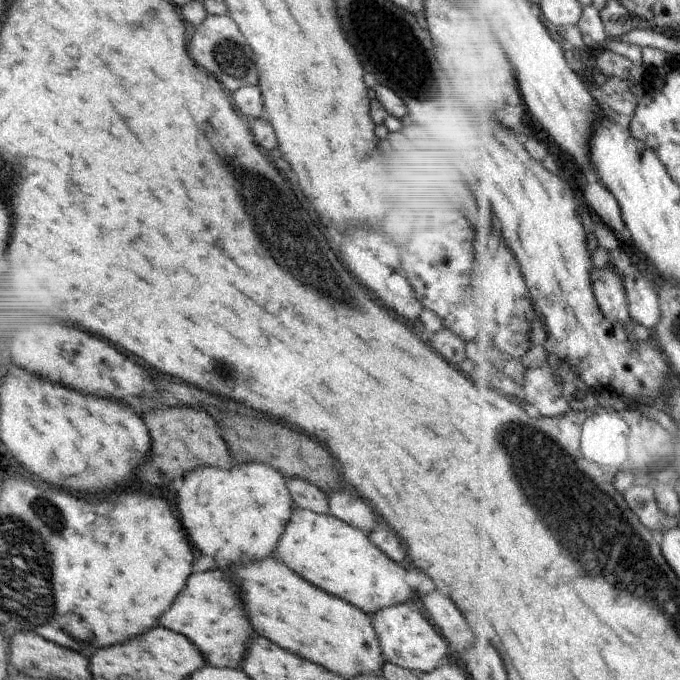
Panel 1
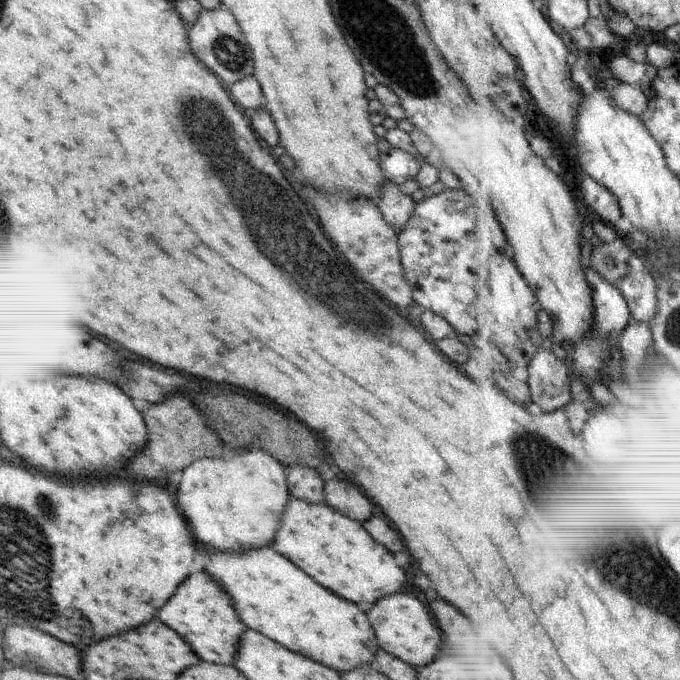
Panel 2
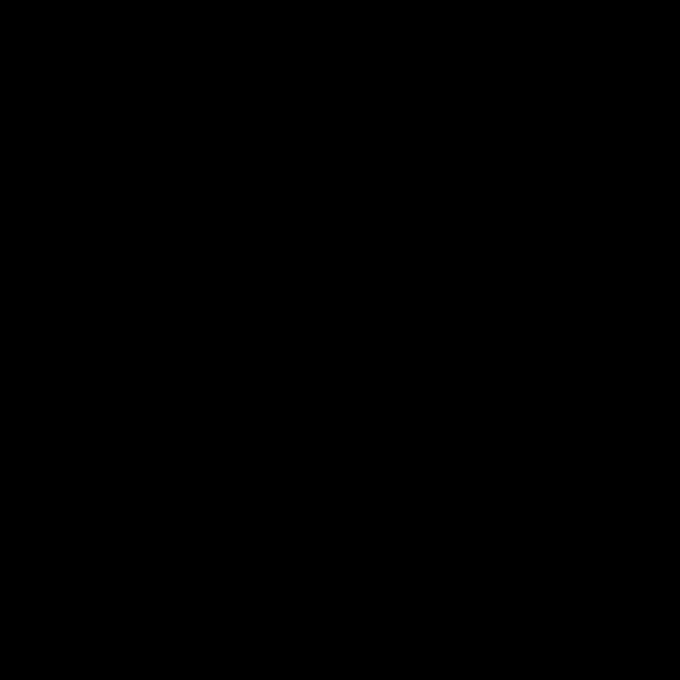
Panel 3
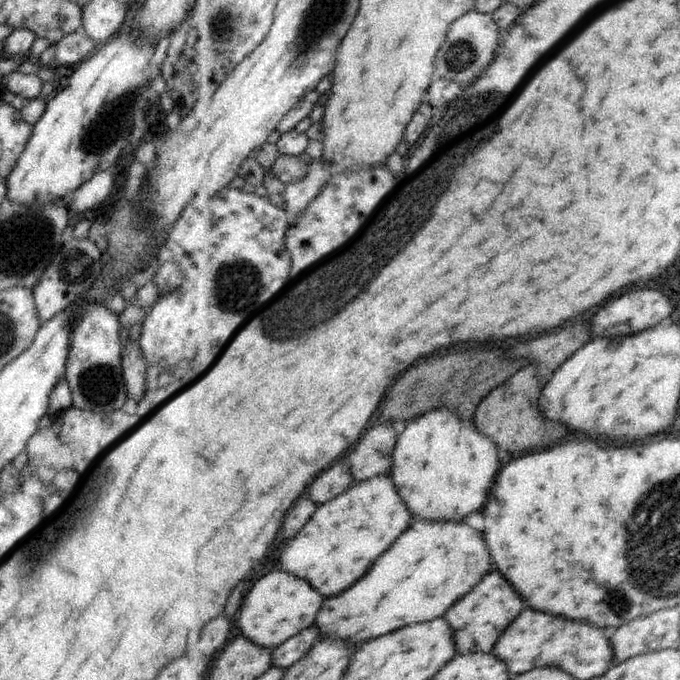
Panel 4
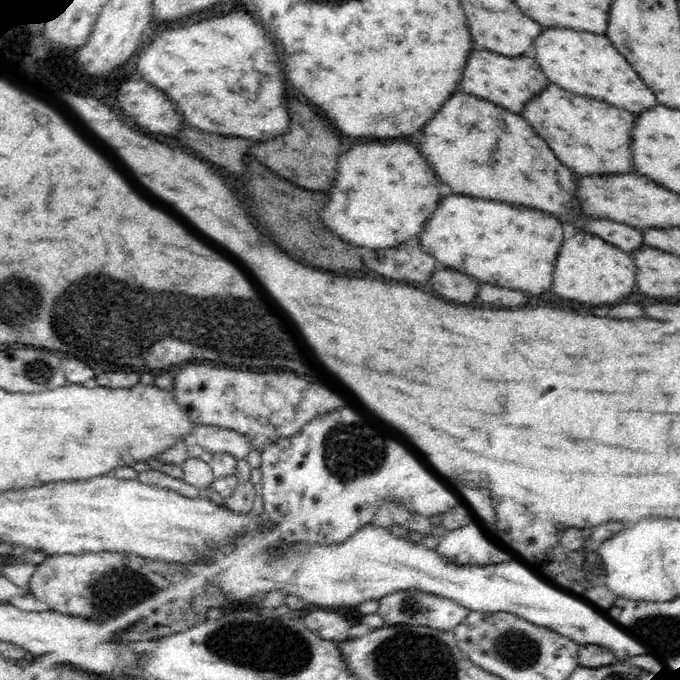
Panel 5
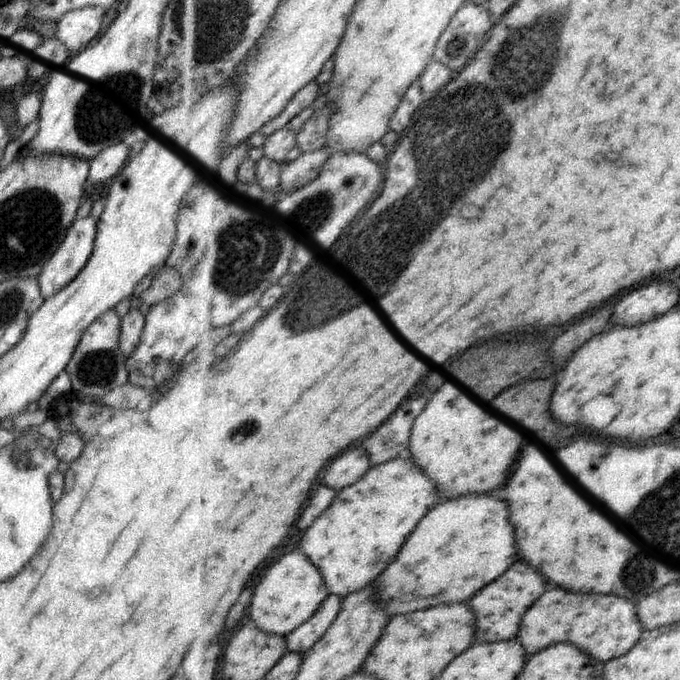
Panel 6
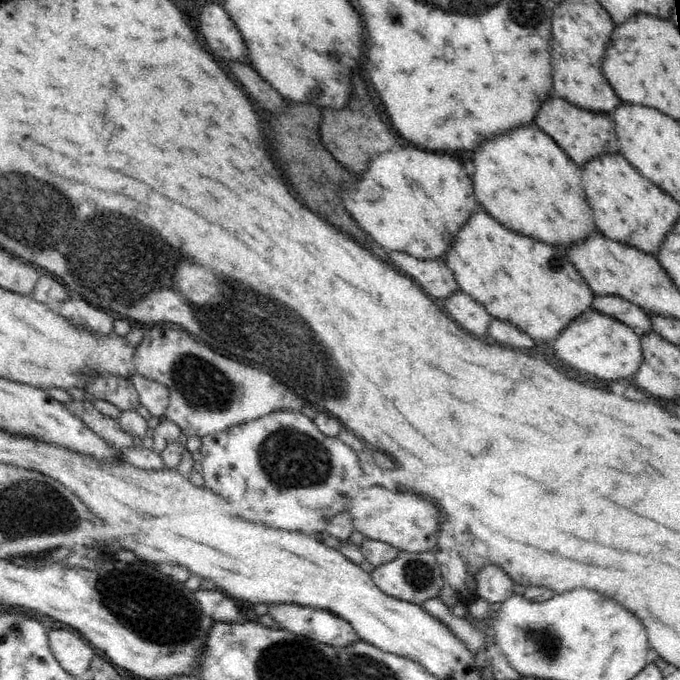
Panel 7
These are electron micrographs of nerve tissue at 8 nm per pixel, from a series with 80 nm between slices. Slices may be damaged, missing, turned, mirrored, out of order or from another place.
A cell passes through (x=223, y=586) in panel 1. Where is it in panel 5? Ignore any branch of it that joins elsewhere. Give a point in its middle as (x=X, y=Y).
(x=511, y=80)

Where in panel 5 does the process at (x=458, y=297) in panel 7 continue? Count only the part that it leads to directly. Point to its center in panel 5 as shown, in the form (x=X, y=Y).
(x=453, y=283)

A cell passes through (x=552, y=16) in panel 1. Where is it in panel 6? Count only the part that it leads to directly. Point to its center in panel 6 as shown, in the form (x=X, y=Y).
(x=76, y=29)

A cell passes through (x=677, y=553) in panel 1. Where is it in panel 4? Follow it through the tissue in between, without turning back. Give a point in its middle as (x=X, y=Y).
(x=12, y=532)

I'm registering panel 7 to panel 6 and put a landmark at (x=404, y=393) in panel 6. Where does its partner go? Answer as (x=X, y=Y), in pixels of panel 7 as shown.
(x=393, y=273)

